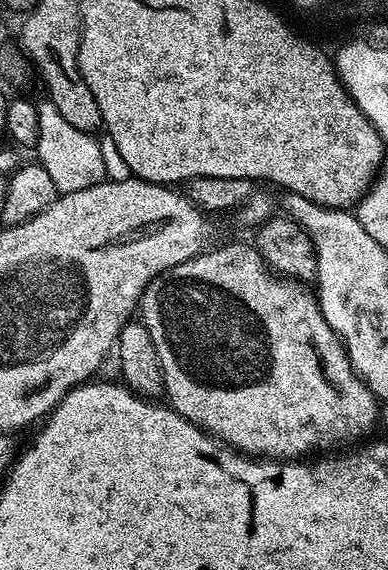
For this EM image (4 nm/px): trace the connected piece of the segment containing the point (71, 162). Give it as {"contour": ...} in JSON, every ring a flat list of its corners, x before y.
{"contour":[[47,99,36,101,38,111,38,139,34,146,38,163,46,167,50,179,54,179,54,187,60,193,73,193,74,191,86,191,86,187,94,187,105,181,104,164,102,163,102,151,100,142,95,136,86,131,78,131,71,123,66,123,58,112,58,107]]}

